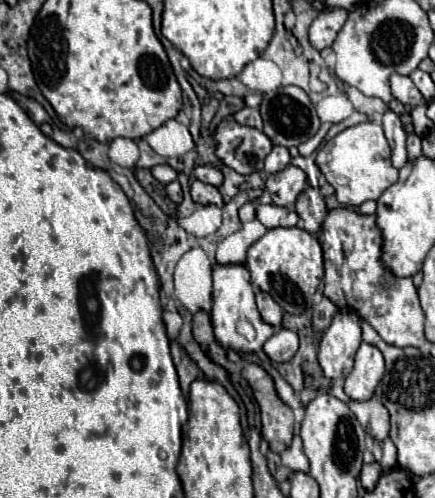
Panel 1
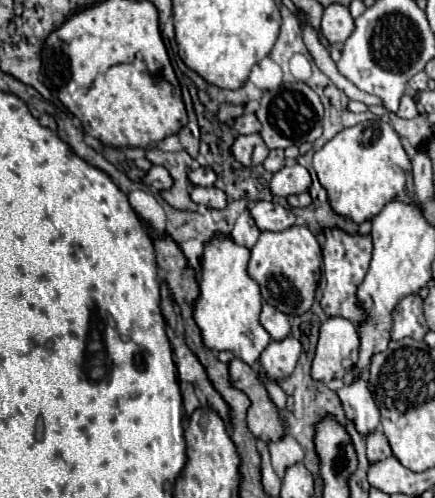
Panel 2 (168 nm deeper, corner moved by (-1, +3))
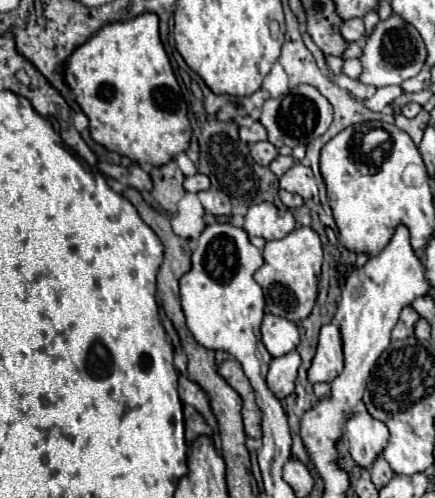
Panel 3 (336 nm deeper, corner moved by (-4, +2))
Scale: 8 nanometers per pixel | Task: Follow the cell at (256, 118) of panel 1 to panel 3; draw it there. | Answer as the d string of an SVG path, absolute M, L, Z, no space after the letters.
M251 122L249 126L241 126L239 128L239 136L241 140L245 140L247 144L253 144L257 140L267 140L267 130L263 128L261 122Z

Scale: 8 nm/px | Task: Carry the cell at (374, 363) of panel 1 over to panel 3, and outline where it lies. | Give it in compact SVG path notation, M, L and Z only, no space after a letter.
M355 410L347 418L345 436L349 440L349 452L353 460L359 466L369 468L369 464L383 452L389 438L389 430L367 410Z

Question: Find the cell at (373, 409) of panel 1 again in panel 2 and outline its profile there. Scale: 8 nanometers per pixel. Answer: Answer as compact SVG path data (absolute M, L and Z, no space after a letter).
M376 429L372 435L366 437L366 447L368 447L368 463L378 463L392 455L388 439L380 429Z

